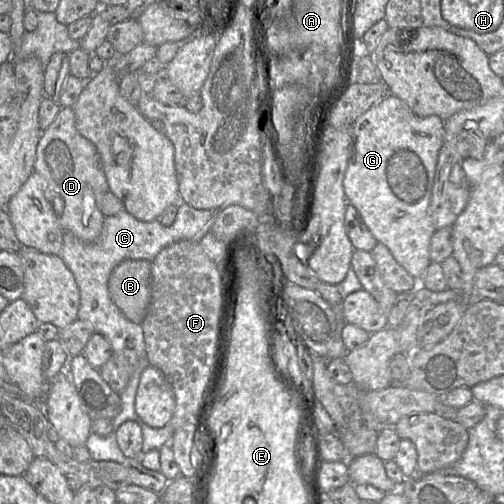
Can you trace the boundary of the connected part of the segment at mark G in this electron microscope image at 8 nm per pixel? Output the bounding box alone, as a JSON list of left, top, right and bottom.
[344,95,444,280]

